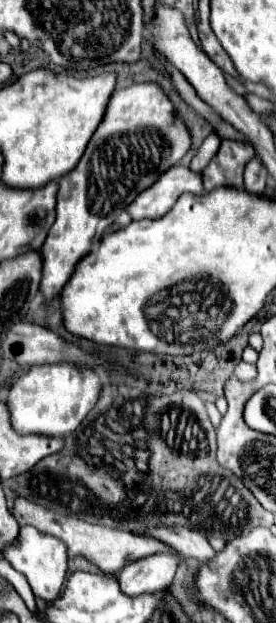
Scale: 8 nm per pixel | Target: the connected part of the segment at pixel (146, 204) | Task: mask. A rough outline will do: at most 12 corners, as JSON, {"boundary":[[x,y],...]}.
{"boundary":[[173,165],[127,207],[133,221],[161,219],[201,175]]}

